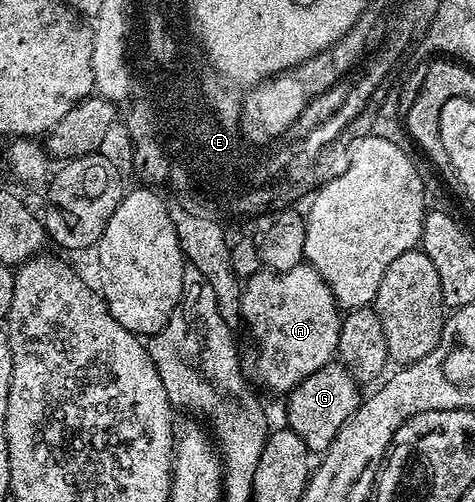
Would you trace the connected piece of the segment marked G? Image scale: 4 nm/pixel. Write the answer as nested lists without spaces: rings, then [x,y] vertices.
[[[330,363],[319,367],[315,375],[307,375],[303,383],[289,390],[285,405],[285,417],[288,428],[303,439],[310,454],[321,455],[331,447],[332,440],[339,434],[340,428],[351,420],[353,413],[363,400],[362,386],[340,363]]]

